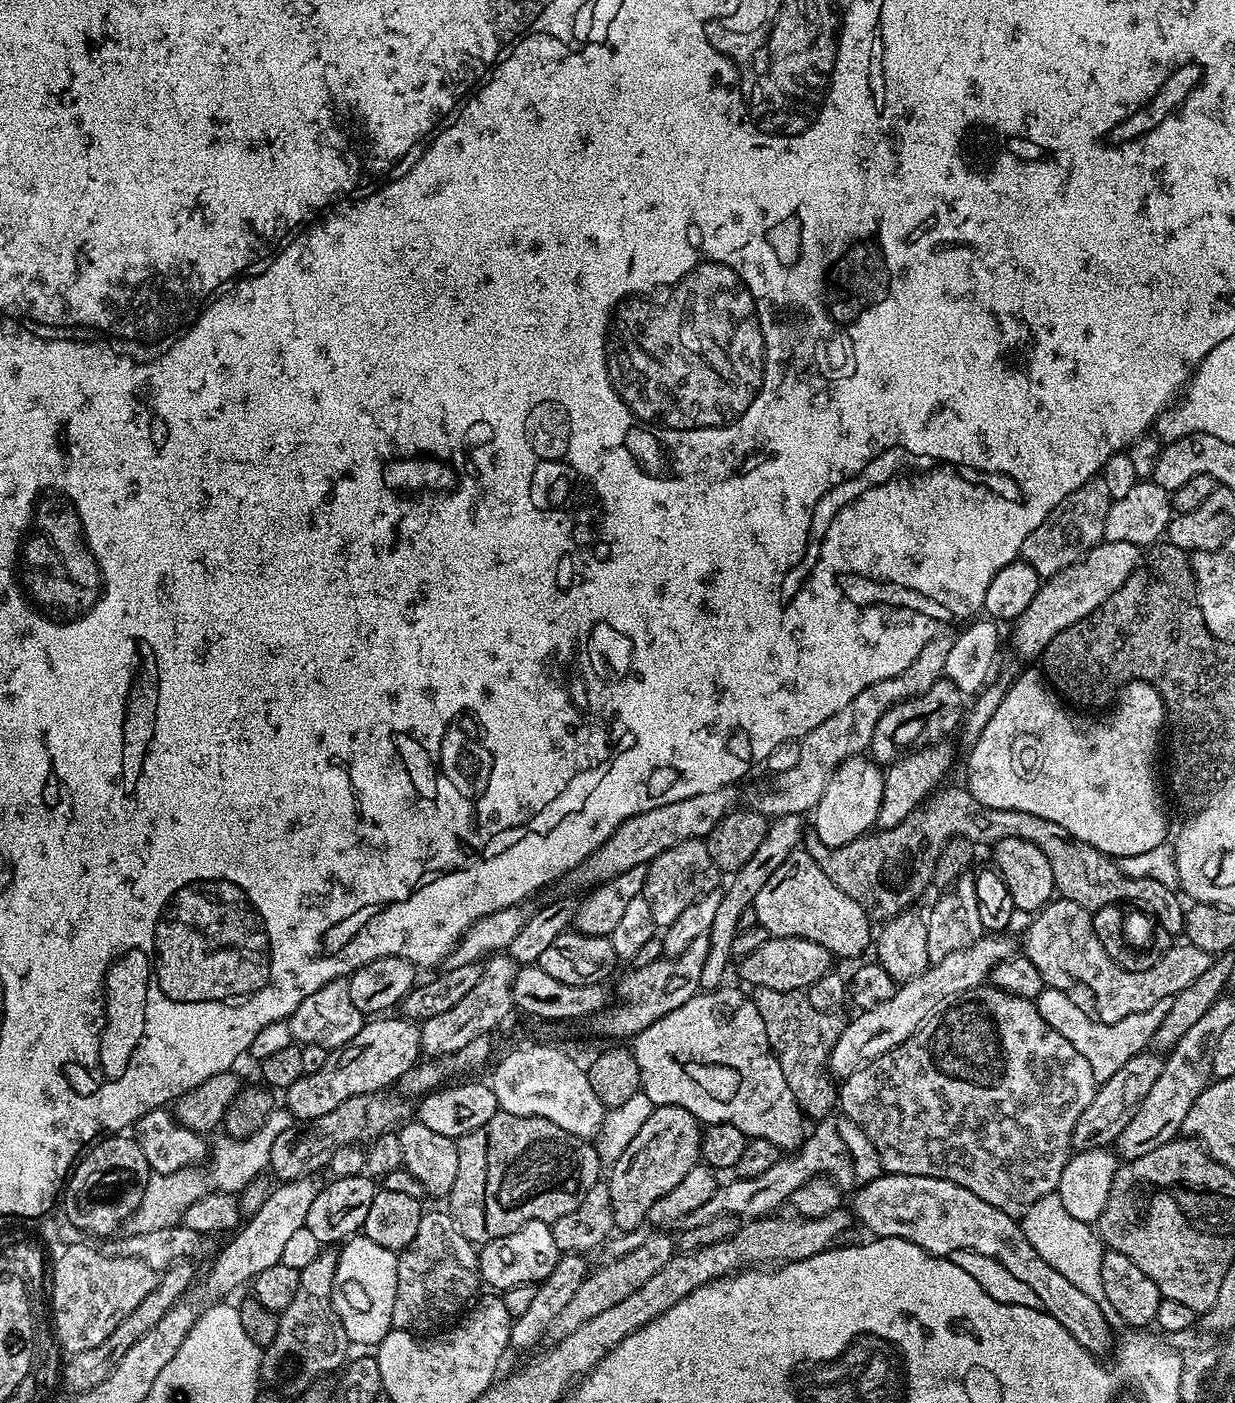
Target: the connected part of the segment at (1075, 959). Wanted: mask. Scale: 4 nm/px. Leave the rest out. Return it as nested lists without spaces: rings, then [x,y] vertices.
[[[1063,898],[1053,899],[1045,908],[1031,917],[1032,925],[1024,936],[1023,955],[1049,981],[1060,982],[1063,976],[1069,976],[1080,984],[1085,984],[1096,999],[1094,1016],[1101,1024],[1113,1024],[1130,1014],[1142,1014],[1163,1000],[1172,1000],[1176,993],[1186,990],[1210,969],[1213,953],[1198,950],[1198,946],[1187,942],[1176,944],[1165,956],[1161,955],[1149,968],[1139,968],[1136,972],[1123,968],[1112,960],[1104,949],[1097,921],[1093,913],[1080,908],[1078,902]]]

